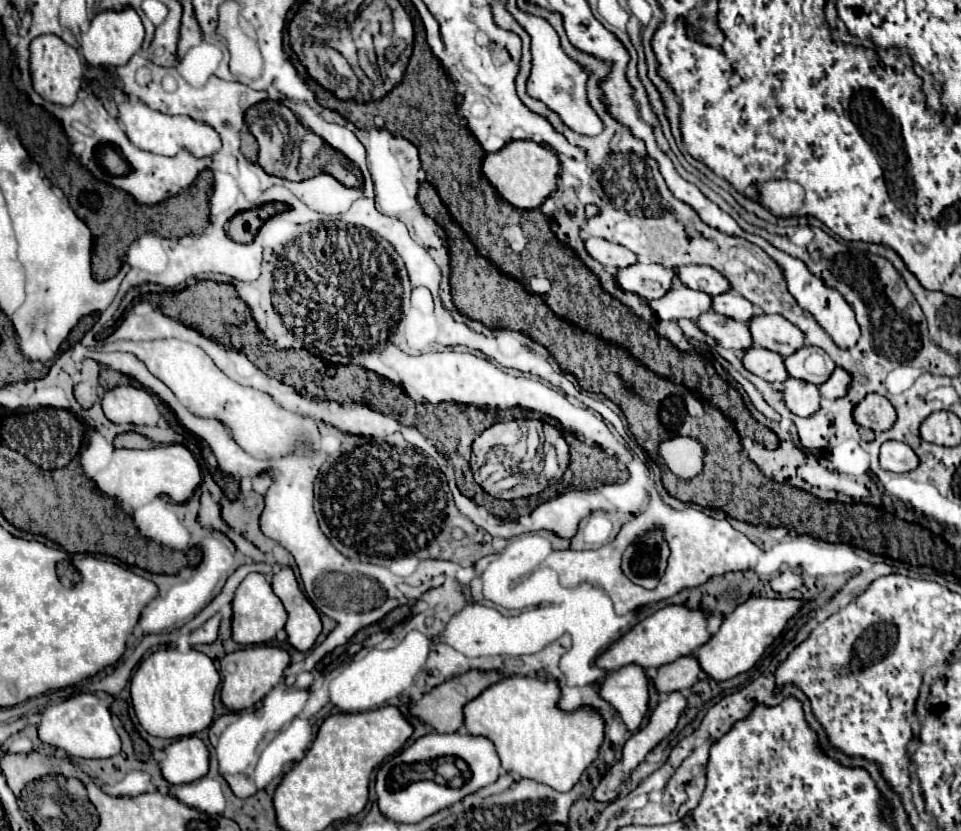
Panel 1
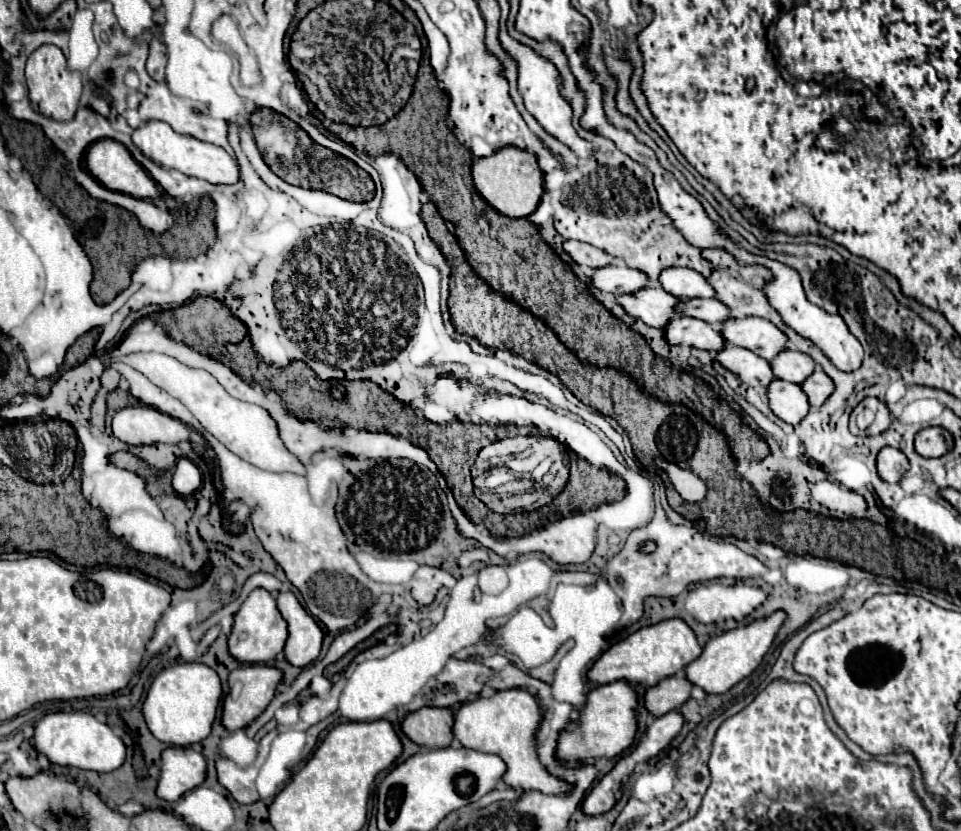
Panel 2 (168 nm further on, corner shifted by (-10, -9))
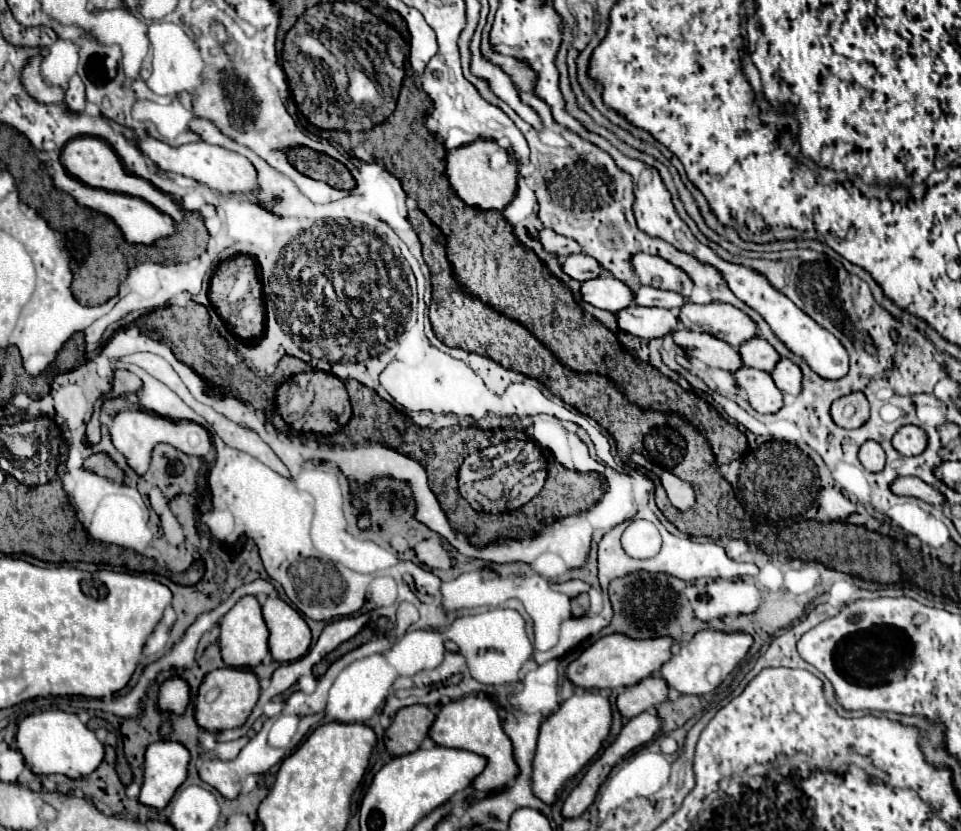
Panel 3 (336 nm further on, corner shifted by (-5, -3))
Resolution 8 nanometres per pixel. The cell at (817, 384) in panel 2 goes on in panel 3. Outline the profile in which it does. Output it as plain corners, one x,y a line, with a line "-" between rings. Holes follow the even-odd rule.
781,359
769,375
775,381
779,391
791,393
791,395
797,395
801,391
801,371
789,359

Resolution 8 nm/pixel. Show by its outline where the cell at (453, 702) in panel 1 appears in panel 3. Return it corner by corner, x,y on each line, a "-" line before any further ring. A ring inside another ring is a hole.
409,705
397,711
389,729
385,731
383,743
391,755
407,755
419,749
421,741
427,739
429,727
435,715
425,705

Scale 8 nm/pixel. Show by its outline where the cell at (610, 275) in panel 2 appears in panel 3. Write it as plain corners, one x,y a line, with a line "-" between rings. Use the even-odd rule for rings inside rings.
573,253
573,255
565,257
561,267
575,281
587,281
589,277
597,277
601,273
601,267
597,265
597,261
593,261
593,257
585,255
585,253
579,253
579,255

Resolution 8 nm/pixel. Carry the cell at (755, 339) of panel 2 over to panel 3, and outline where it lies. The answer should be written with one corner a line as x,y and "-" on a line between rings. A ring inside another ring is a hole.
687,301
679,309
679,321
689,331
713,335
731,347
741,345
749,337
755,337
753,321
733,305
727,303
707,303
697,305

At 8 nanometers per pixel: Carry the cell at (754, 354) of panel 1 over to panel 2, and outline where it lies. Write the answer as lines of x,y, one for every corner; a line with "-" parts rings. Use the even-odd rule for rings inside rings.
726,347
718,351
716,361
720,361
722,367
730,369
746,385
752,385
752,387
768,387
776,379
772,365
766,359
742,347

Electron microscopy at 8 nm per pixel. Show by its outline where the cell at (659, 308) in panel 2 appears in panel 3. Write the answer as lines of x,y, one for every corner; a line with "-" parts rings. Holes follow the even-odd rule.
634,271
631,277
625,277
625,279
628,280
621,283
615,277
609,277
609,273
603,273
601,277
595,277
595,279
587,279
581,283
581,297
585,303
591,303
593,307
617,313
617,309
625,309
625,305
633,305
631,289
641,286

